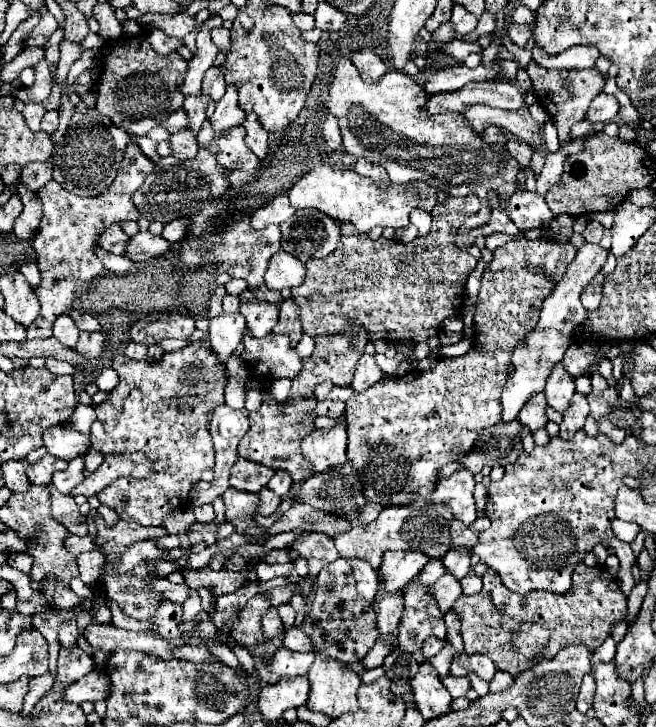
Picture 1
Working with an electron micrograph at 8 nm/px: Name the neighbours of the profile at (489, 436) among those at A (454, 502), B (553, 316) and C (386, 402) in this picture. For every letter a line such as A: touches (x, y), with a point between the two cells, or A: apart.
A: touches (469, 471)
B: touches (509, 420)
C: touches (478, 437)

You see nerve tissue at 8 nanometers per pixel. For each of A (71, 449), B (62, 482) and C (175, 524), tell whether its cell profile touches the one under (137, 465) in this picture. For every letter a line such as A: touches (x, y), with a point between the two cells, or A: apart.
A: apart
B: touches (76, 486)
C: apart

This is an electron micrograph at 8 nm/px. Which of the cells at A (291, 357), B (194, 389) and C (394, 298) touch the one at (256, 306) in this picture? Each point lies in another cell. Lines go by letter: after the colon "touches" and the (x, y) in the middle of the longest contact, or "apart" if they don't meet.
A: touches (257, 337)
B: apart
C: apart

